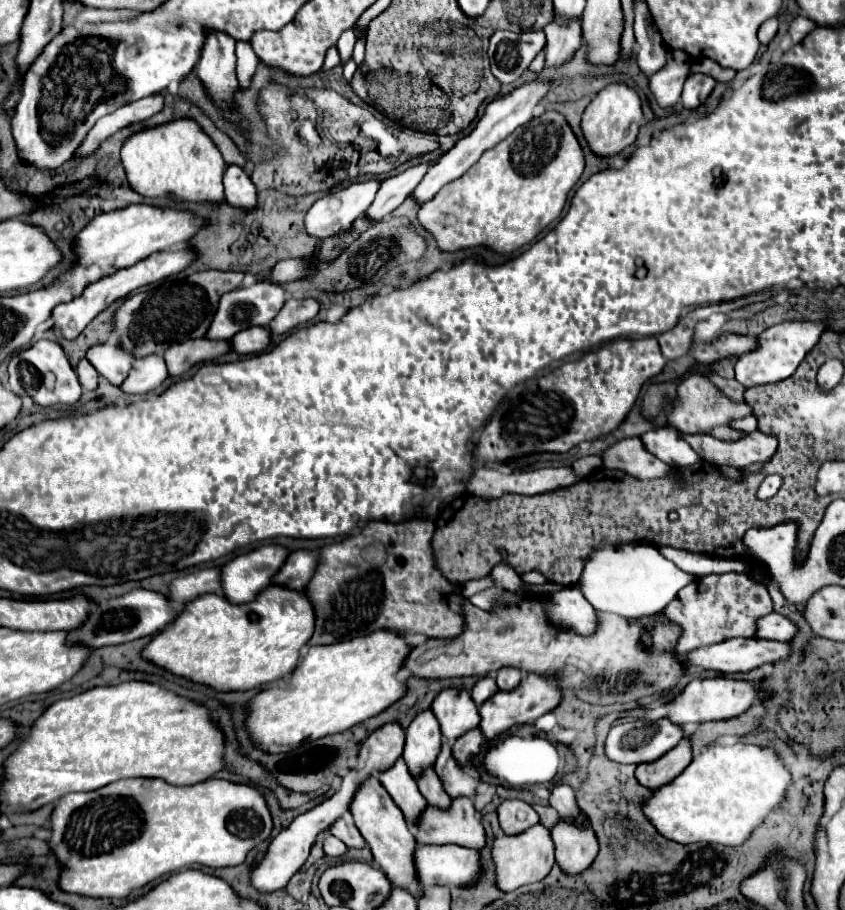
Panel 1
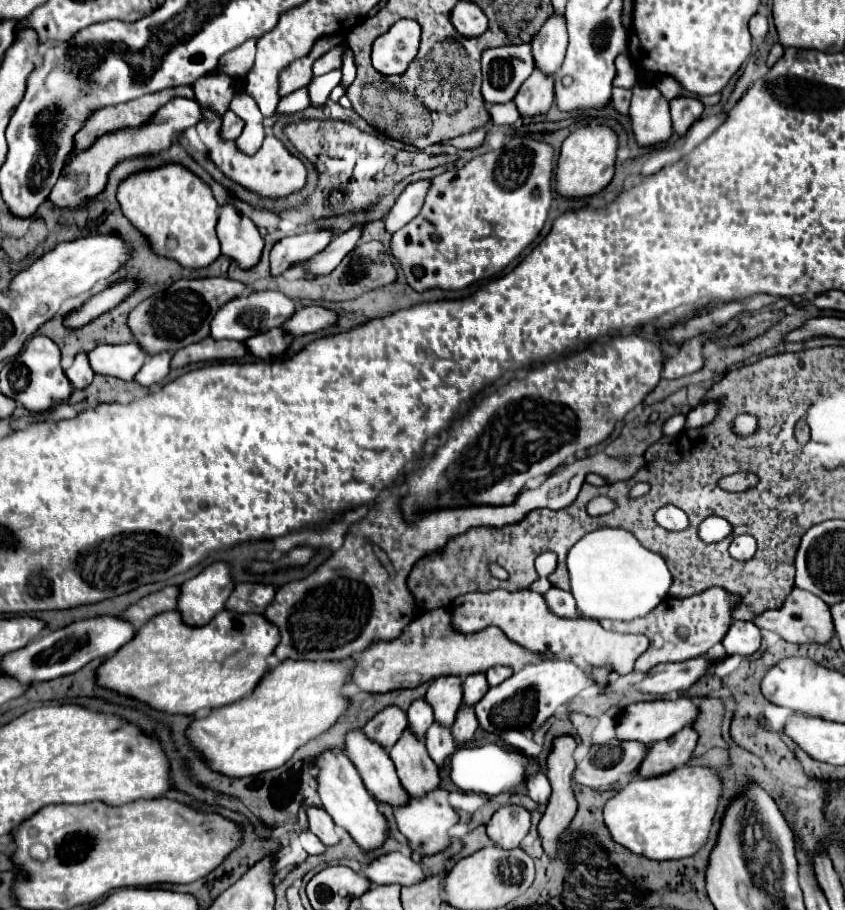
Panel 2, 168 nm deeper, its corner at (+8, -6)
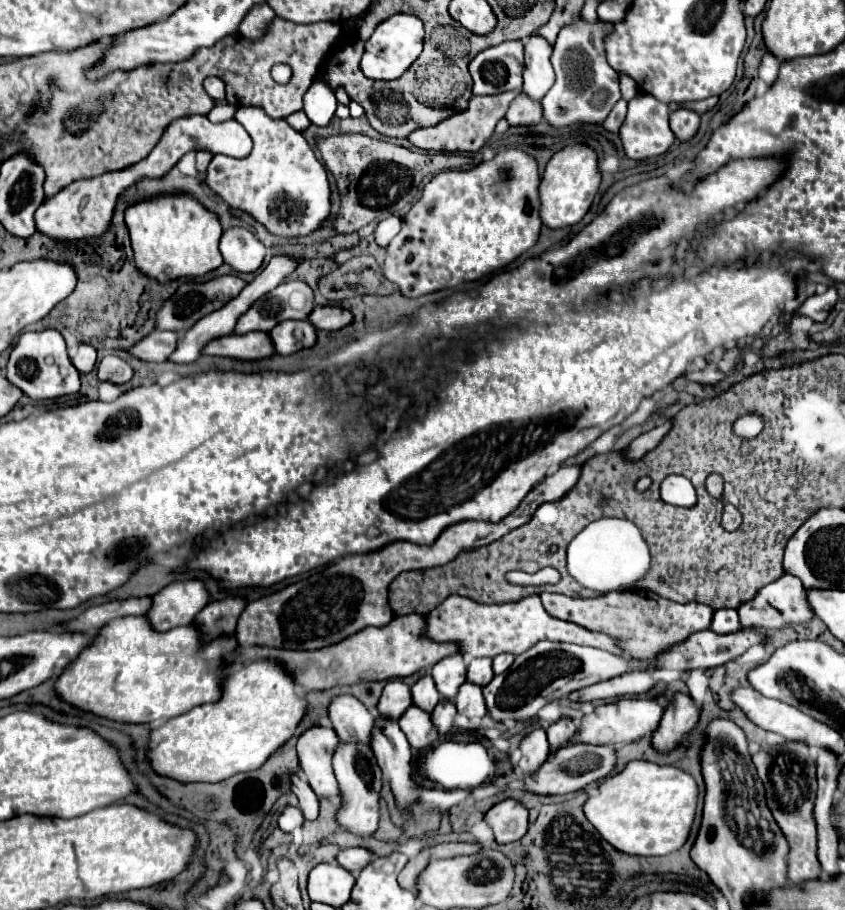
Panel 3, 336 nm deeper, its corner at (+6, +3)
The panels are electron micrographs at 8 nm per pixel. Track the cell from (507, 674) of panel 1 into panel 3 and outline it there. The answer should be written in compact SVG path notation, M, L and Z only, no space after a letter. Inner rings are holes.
M498 654L494 658L494 674L502 674L514 662L514 654Z

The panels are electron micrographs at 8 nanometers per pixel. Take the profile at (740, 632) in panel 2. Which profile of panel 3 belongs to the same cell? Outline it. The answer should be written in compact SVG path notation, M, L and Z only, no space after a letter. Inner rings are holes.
M716 610L712 624L710 624L710 630L718 632L718 634L730 634L734 630L740 630L736 610Z

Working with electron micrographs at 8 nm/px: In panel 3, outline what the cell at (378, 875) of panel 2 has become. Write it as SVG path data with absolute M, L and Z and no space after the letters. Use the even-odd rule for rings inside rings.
M346 848L336 854L336 862L348 872L360 872L370 862L370 852L366 848Z

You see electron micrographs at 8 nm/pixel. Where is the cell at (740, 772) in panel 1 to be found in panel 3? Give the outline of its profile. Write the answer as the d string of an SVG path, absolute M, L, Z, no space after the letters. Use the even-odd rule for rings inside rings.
M634 760L598 786L598 794L584 802L584 816L616 850L636 856L666 856L684 846L696 814L696 796L696 782L684 770Z

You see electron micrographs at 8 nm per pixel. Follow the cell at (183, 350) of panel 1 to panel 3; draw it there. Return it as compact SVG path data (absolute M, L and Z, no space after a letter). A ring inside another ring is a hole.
M248 332L248 334L232 334L212 340L202 354L210 356L228 356L236 360L262 360L266 356L274 356L274 344L270 342L268 332Z

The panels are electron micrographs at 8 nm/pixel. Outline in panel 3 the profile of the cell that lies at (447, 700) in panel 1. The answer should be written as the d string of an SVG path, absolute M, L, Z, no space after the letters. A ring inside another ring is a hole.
M452 654L442 658L432 668L432 678L436 682L436 688L440 696L444 698L456 698L458 688L466 682L466 662L462 654Z

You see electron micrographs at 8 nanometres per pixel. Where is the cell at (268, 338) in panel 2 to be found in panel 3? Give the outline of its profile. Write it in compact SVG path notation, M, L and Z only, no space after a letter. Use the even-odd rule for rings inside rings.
M286 320L280 326L274 326L270 336L276 352L282 356L290 356L316 344L316 328L308 320Z

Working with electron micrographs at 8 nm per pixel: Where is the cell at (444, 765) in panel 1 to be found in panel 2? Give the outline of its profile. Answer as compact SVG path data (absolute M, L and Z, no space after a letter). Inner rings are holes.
M434 723L426 737L424 737L424 743L426 743L426 749L428 749L428 755L430 759L438 765L438 767L444 767L446 759L450 759L450 755L456 751L456 745L454 745L454 739L452 739L452 733L444 727L440 727L438 723Z

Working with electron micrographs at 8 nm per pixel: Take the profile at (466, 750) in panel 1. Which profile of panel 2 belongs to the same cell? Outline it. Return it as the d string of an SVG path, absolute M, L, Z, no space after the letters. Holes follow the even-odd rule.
M462 705L458 717L456 717L456 723L452 725L452 737L456 739L456 745L464 745L468 741L472 741L474 737L474 731L478 729L478 719L474 715L474 709L472 707L466 707Z

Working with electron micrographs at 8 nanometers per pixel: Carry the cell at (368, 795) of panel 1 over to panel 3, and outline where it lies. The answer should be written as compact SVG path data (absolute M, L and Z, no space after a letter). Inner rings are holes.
M312 726L298 738L298 760L310 788L320 798L340 796L338 782L332 770L332 754L338 746L338 736L330 726Z

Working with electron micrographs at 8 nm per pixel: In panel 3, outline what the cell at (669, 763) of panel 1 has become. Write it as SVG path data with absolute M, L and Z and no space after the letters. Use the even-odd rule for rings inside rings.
M676 692L672 702L666 706L662 722L652 736L652 744L658 752L670 752L678 742L696 726L700 718L698 704L682 692Z

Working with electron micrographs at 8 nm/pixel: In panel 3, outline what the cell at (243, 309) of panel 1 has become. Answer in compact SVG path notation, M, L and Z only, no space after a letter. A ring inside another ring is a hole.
M302 280L282 282L272 292L264 294L252 308L238 320L236 334L246 334L252 330L270 332L276 324L284 320L306 320L314 310L314 292Z

